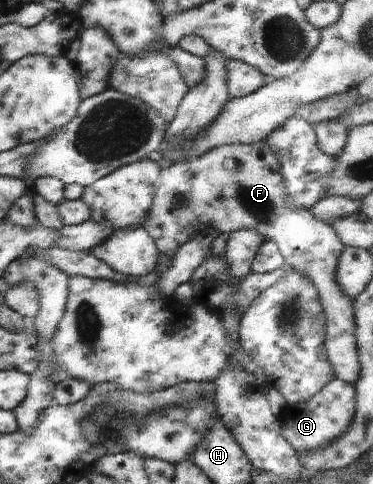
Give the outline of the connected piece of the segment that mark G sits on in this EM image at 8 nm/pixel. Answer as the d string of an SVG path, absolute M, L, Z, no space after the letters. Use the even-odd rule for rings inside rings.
M335 378L308 400L294 406L287 405L278 419L281 421L283 437L297 453L303 453L312 452L336 440L349 427L355 412L356 389L354 385Z

